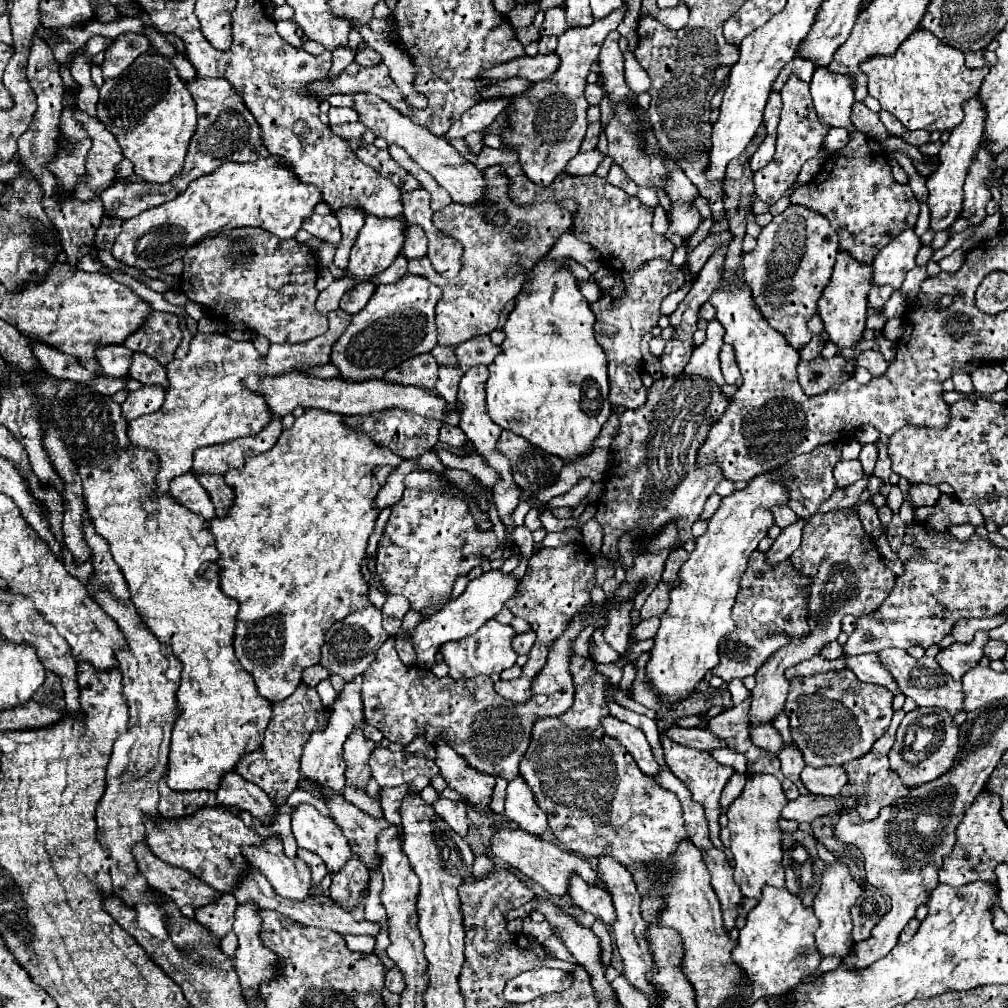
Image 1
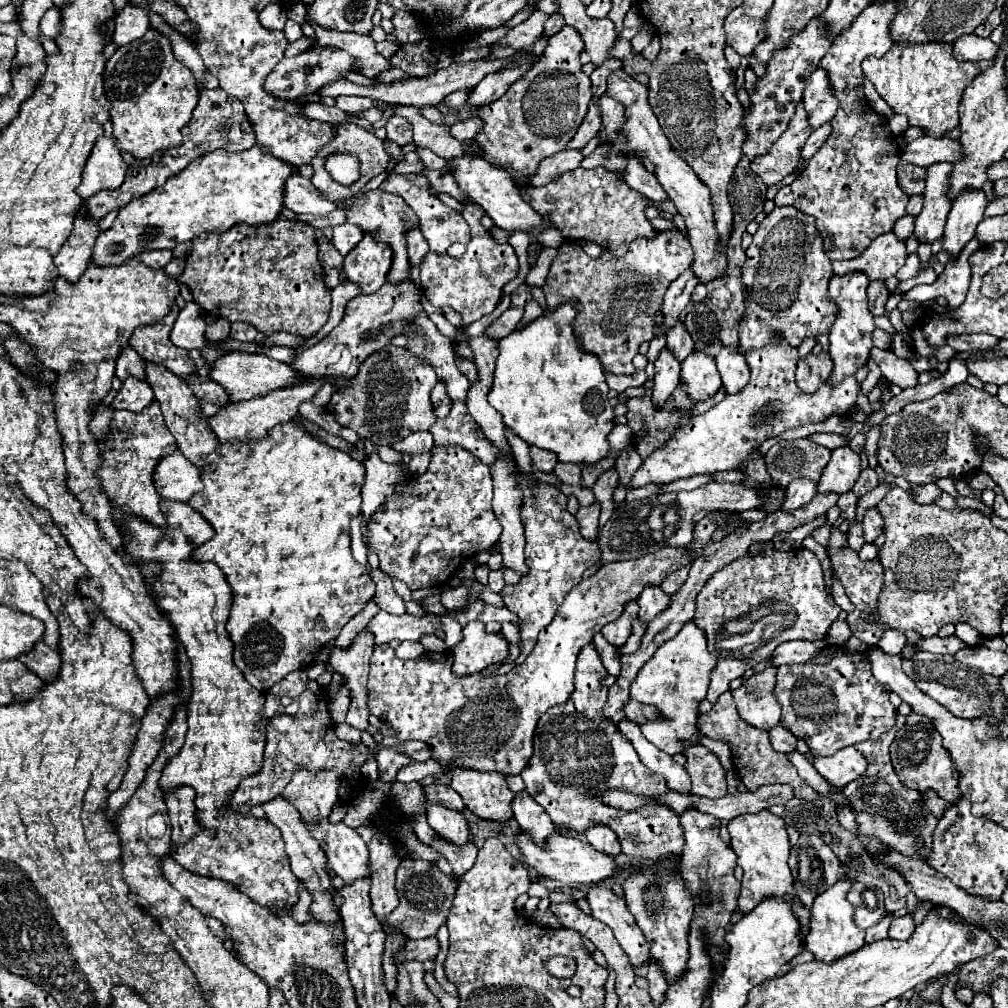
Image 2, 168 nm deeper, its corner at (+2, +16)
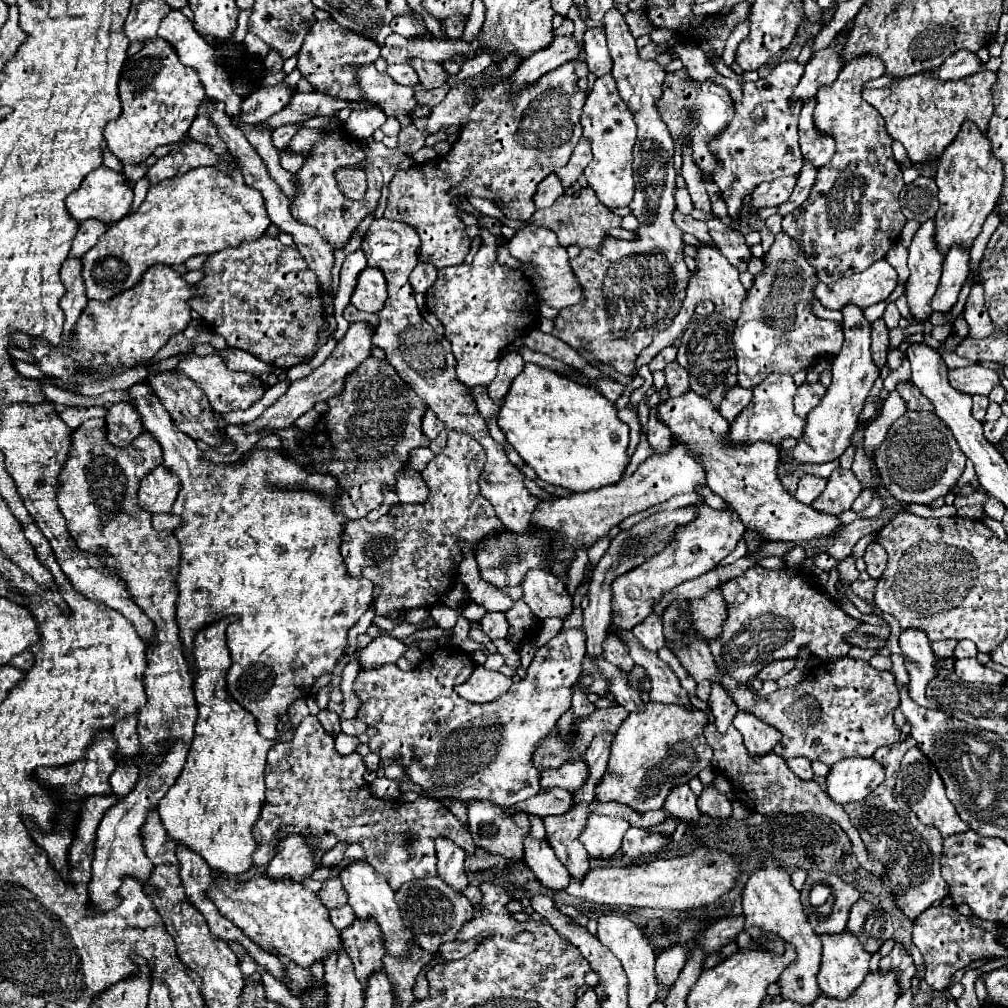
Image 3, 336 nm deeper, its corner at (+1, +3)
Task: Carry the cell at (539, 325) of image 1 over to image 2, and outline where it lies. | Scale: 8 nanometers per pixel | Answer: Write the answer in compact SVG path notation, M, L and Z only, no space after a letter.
M568 300L554 310L546 308L542 316L516 328L498 342L498 360L494 370L494 382L488 392L488 402L494 406L508 428L514 430L526 444L556 452L560 462L592 464L606 456L606 436L614 426L614 410L608 402L608 384L604 368L596 354L584 352L580 338L576 336L572 322L578 316L578 302Z

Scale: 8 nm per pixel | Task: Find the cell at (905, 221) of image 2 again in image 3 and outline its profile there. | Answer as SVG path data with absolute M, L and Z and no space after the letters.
M899 243L899 245L893 245L893 249L889 249L887 257L889 265L897 271L897 285L905 285L907 277L909 277L909 269L907 269L907 249Z

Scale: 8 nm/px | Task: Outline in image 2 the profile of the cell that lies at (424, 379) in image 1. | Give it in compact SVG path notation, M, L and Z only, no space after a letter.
M388 346L364 360L350 386L332 394L326 410L338 424L358 432L360 438L368 438L378 446L390 446L412 432L428 430L436 422L438 416L430 402L430 392L436 382L438 376L428 362L420 360L420 356L414 356L406 348Z

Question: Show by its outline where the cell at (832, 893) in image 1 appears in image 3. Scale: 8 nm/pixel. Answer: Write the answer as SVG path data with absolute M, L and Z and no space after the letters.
M849 933L841 937L825 935L823 941L823 961L819 971L819 987L831 999L847 999L869 973L871 955L861 949L861 943Z

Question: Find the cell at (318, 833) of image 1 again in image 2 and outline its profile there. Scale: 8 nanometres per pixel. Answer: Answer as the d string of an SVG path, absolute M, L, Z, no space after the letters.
M328 818L308 822L306 828L310 836L318 840L322 850L326 852L328 866L344 882L352 882L370 874L368 848L354 828L346 826L344 822L332 824Z

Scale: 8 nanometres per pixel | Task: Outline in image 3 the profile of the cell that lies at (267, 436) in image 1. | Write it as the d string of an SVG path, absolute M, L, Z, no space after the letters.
M353 323L353 325L349 327L347 335L343 337L343 341L337 343L337 347L333 349L333 353L327 357L327 361L325 361L319 369L315 369L309 377L291 383L289 389L287 389L287 393L285 393L275 405L271 405L257 421L253 421L253 423L249 423L249 425L243 425L243 427L245 427L249 433L255 433L255 431L259 431L259 429L271 429L271 431L287 429L287 427L291 427L303 413L307 413L309 409L313 409L313 405L315 405L317 401L327 401L329 397L335 397L335 395L341 391L341 381L345 381L345 377L347 377L353 369L357 369L357 365L359 365L361 361L365 361L365 357L371 357L371 347L373 347L371 335L373 335L373 331L369 329L369 325L365 325L365 323Z

